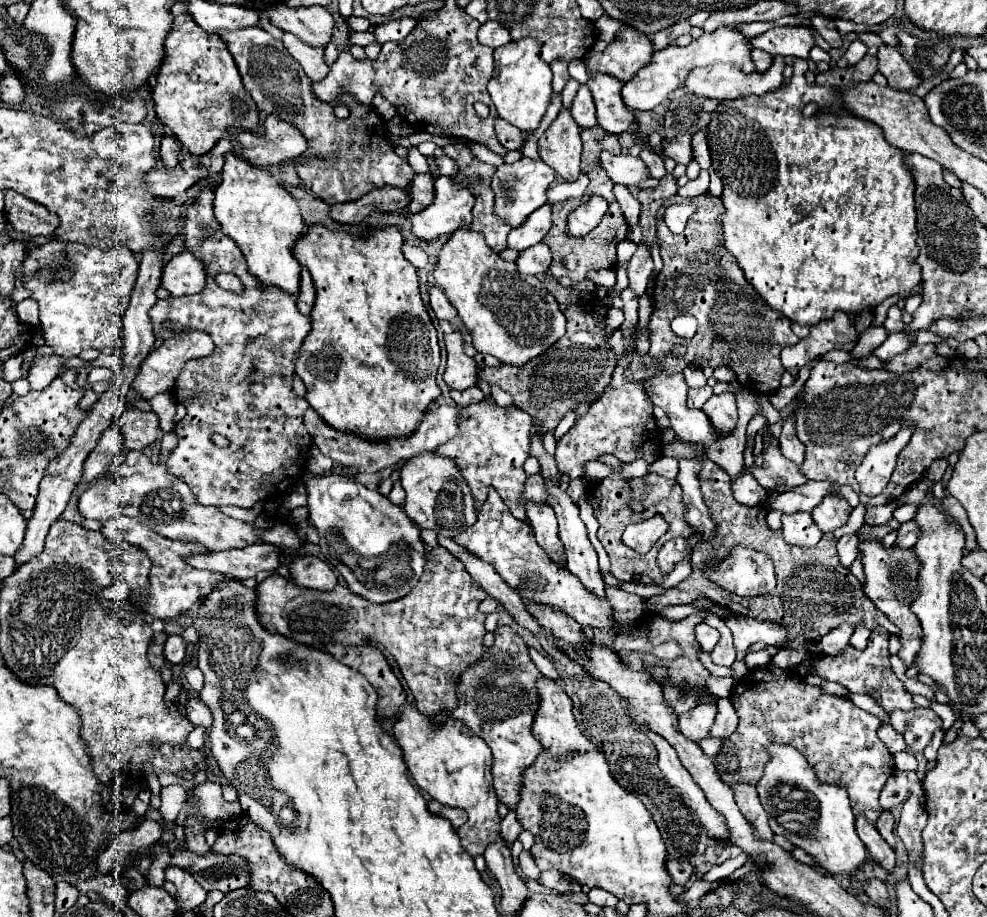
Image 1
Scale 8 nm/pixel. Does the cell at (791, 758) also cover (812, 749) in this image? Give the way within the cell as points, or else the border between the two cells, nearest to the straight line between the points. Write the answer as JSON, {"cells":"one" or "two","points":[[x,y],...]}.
{"cells":"two","points":[[765,767],[771,758],[769,747],[774,744],[790,745],[806,757],[808,764],[814,769],[818,777]]}

